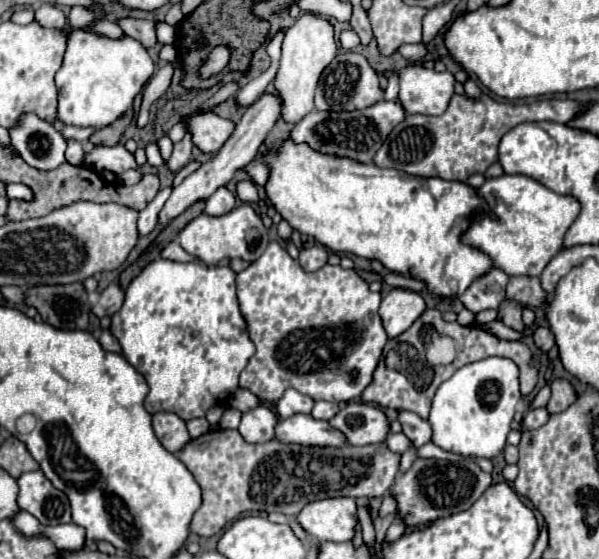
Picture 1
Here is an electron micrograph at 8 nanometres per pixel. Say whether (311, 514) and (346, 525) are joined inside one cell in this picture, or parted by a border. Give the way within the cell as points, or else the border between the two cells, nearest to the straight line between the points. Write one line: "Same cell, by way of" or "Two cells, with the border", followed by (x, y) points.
Same cell, by way of (343, 513)

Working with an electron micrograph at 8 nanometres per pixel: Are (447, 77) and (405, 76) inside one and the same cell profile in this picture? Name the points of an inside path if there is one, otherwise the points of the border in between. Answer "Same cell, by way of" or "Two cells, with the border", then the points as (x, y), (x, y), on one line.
Same cell, by way of (426, 83)

